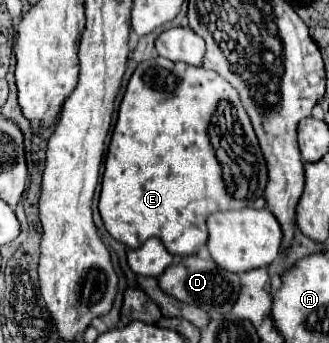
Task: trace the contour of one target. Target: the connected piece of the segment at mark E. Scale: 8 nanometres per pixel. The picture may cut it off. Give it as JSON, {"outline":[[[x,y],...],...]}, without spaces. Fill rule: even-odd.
{"outline":[[[160,56],[140,62],[128,82],[106,154],[98,210],[108,234],[128,248],[140,248],[148,238],[158,238],[172,256],[188,256],[206,244],[206,216],[252,206],[264,194],[268,174],[250,118],[232,84],[212,70],[184,64],[178,92],[172,92],[168,64],[172,60]]]}

